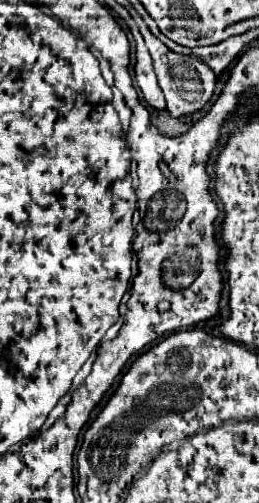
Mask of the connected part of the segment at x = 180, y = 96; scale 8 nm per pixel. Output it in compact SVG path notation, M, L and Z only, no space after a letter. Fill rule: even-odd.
M137 23L139 31L147 43L147 49L153 57L153 65L155 65L155 73L159 77L159 85L165 93L167 99L167 111L171 113L171 117L183 117L183 115L193 115L197 111L201 111L213 97L215 93L215 73L203 65L203 61L199 61L197 57L185 57L185 55L177 55L173 51L169 51L151 31L149 27L143 23Z

